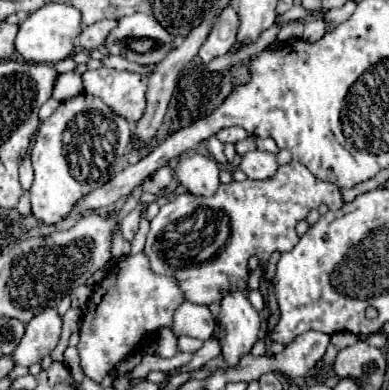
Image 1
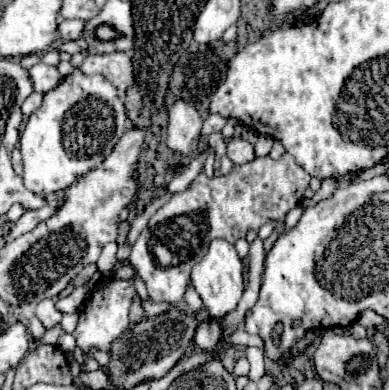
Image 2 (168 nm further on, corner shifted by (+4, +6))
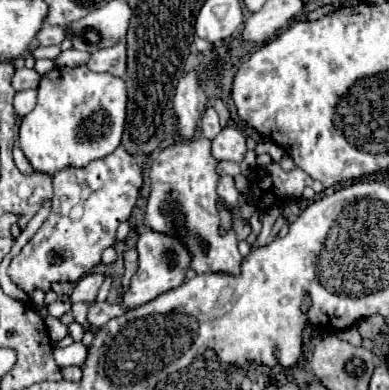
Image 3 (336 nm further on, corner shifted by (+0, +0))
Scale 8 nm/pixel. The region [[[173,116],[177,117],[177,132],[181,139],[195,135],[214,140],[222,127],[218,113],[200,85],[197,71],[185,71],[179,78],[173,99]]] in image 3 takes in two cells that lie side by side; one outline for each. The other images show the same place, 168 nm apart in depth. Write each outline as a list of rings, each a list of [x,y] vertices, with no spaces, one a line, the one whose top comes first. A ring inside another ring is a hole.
[[[186,70],[177,82],[173,99],[173,116],[177,117],[177,132],[181,139],[195,138],[202,113],[208,104],[197,71]]]
[[[210,103],[206,110],[202,113],[202,119],[200,119],[198,134],[202,135],[203,138],[208,138],[208,140],[214,140],[220,130],[222,130],[220,125],[218,113],[216,113],[215,108]]]

